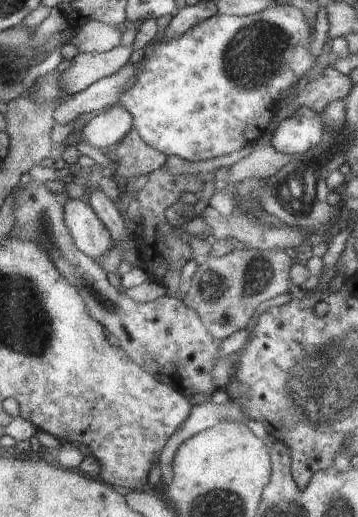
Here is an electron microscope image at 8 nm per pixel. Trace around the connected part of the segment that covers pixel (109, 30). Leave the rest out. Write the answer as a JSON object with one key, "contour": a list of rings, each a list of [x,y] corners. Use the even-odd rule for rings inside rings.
{"contour":[[[86,21],[71,27],[74,31],[71,42],[80,53],[101,53],[120,45],[122,33],[116,27],[111,27],[96,21]]]}

